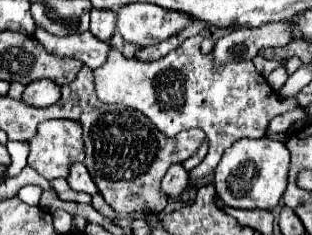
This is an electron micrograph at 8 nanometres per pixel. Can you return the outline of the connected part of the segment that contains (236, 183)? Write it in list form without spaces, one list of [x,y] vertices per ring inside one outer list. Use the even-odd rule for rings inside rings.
[[[267,136],[263,138],[241,138],[229,150],[225,150],[219,166],[215,168],[215,190],[219,200],[223,200],[225,206],[231,208],[265,208],[273,210],[287,186],[291,168],[291,154],[279,140],[271,140]]]

